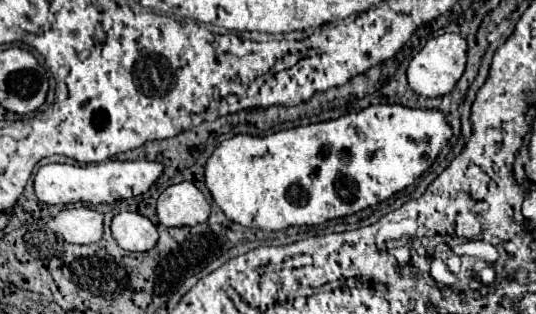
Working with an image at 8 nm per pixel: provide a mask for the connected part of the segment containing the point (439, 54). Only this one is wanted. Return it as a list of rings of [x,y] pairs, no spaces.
[[[441,34],[437,38],[429,38],[407,66],[407,80],[411,90],[423,98],[435,98],[447,94],[461,78],[465,70],[465,58],[467,58],[467,42],[459,34]]]

